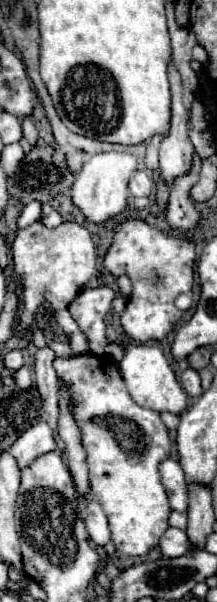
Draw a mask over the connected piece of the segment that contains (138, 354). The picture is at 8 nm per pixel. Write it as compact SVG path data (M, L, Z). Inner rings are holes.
M156 342L128 343L124 357L118 363L118 371L128 385L132 399L138 405L148 407L148 409L158 411L158 413L170 411L170 413L176 413L176 415L180 415L188 409L188 395L184 393L184 389L176 381L176 375L172 373L166 355Z

